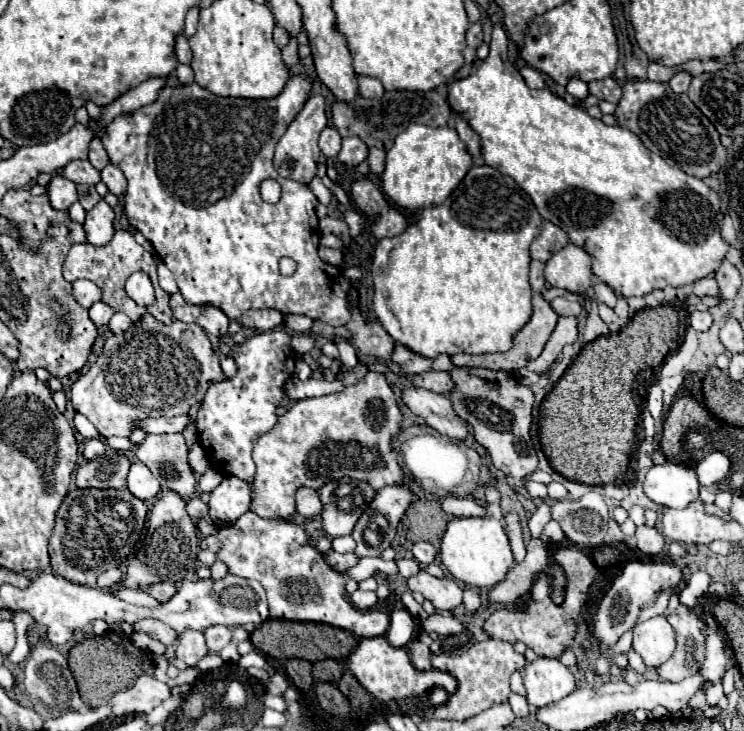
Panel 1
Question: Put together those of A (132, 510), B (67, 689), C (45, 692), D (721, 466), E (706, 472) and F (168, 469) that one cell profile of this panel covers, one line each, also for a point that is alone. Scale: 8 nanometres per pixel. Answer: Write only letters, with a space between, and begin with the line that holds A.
A
B C
D E
F

